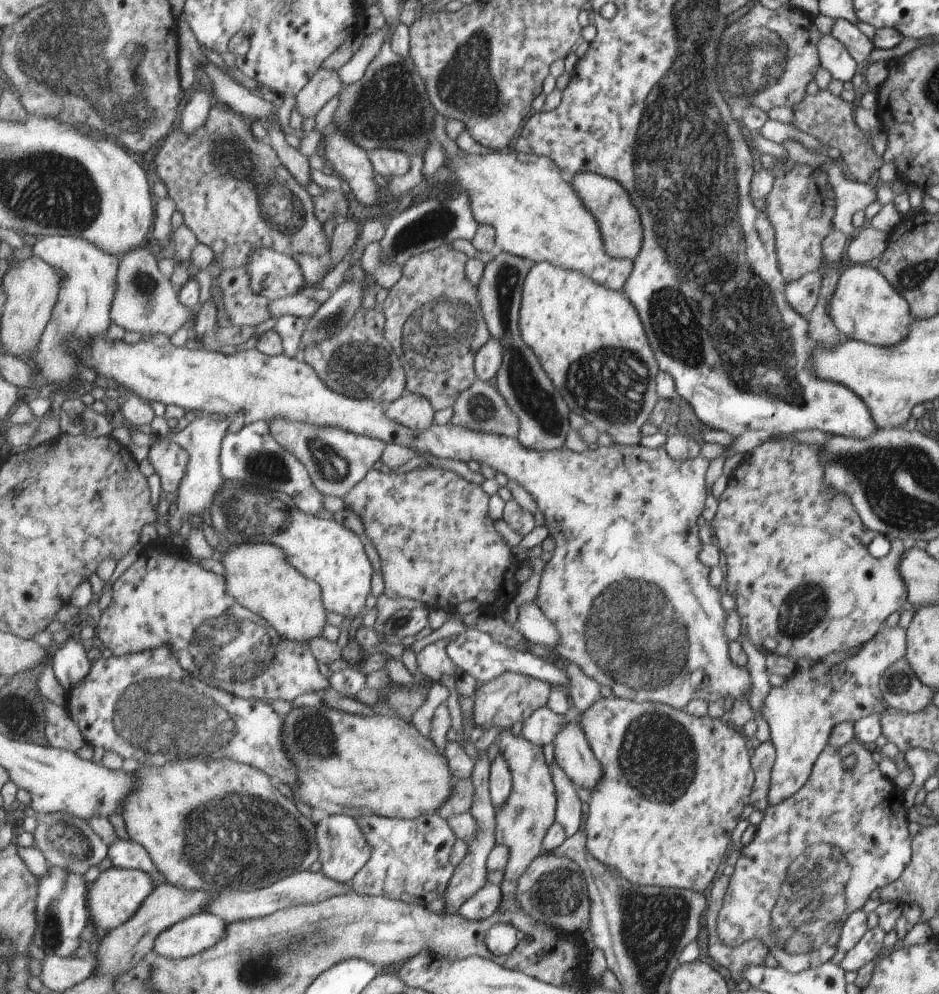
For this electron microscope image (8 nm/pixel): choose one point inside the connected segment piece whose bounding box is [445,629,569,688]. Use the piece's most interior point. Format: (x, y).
(472, 652)

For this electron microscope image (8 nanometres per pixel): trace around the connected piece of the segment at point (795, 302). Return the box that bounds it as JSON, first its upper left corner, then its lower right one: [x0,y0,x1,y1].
[786,271,822,317]

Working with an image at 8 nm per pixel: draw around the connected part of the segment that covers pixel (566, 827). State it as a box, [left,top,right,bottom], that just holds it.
[551,761,581,838]

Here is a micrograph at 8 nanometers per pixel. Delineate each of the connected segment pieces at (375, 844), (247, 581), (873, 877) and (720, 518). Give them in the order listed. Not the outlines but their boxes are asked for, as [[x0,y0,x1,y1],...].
[[350,812,453,904],[222,543,327,642],[714,741,911,974],[709,438,906,662]]

